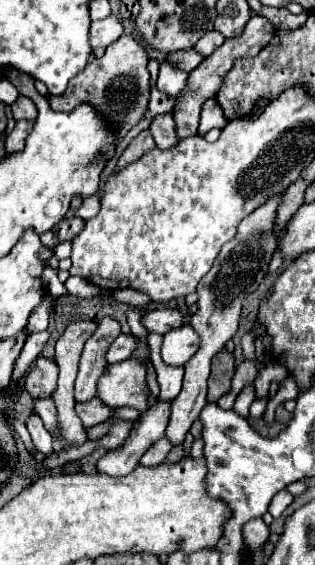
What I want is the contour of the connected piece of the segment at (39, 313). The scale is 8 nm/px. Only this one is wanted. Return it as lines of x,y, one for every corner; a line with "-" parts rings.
54,296
44,298
44,302
30,314
32,318
28,320
28,324
26,324
26,328
24,328
26,336
32,336
32,334
36,334
36,332
44,332
44,330
48,328
48,310
50,310
50,306
52,306
54,300
56,300

